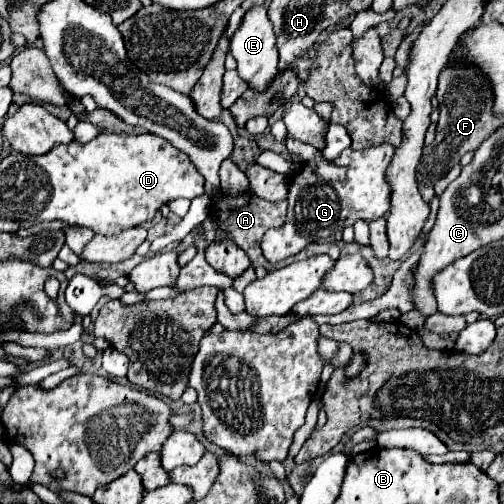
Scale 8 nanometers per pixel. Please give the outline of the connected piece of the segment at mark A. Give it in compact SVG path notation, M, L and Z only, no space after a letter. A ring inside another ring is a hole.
M248 191L248 193L240 195L240 197L226 197L226 195L222 195L222 197L214 199L212 205L210 205L210 215L218 217L218 219L222 221L224 231L230 235L230 239L236 241L238 247L242 247L242 249L248 251L248 257L250 257L252 265L254 265L254 267L264 267L266 271L274 271L274 269L286 267L286 265L290 265L290 263L294 263L294 261L300 261L300 259L306 259L306 257L312 257L312 255L318 255L318 253L328 253L330 257L338 257L338 255L340 255L340 249L338 249L338 245L336 245L334 241L320 241L320 243L314 241L312 245L306 245L300 253L292 255L292 257L285 259L282 263L276 263L276 265L270 263L270 261L262 255L260 241L262 241L262 237L264 237L264 233L266 233L268 229L280 229L280 225L284 225L286 207L288 207L286 201L270 203L270 201L264 201L264 199L256 197L252 191Z

